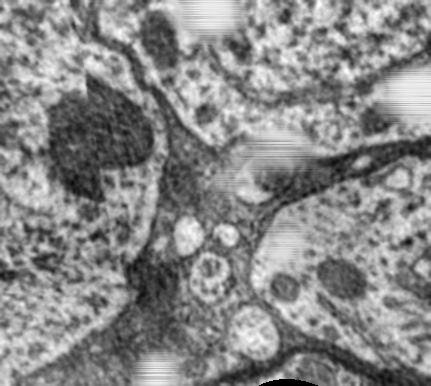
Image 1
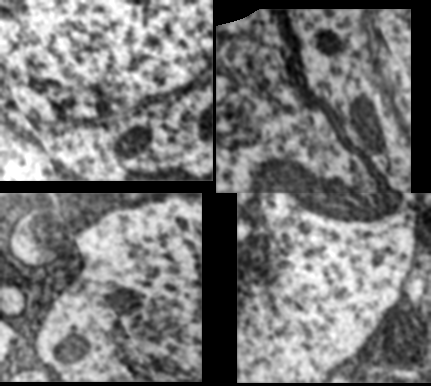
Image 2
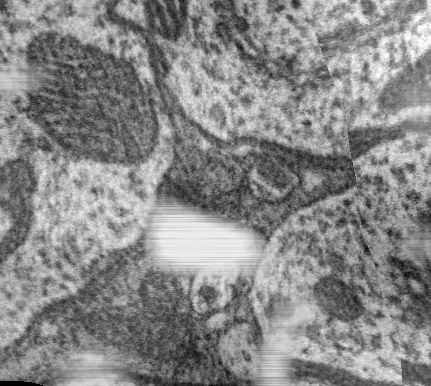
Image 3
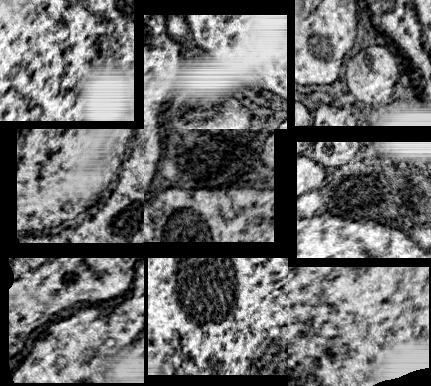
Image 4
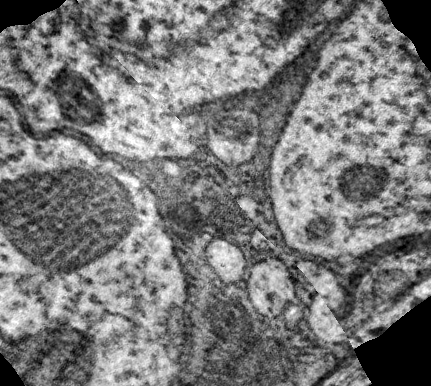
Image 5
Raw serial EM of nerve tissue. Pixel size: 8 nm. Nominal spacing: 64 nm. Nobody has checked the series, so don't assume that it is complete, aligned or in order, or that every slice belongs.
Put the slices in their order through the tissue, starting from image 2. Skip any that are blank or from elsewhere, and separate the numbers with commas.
2, 4, 1, 5, 3

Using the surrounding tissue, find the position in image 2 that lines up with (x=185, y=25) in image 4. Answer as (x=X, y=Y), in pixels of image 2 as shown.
(x=128, y=199)

